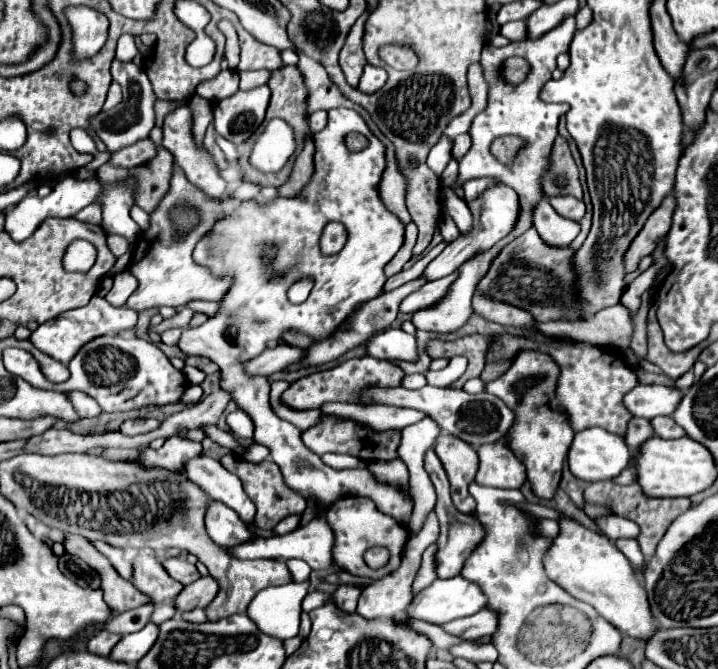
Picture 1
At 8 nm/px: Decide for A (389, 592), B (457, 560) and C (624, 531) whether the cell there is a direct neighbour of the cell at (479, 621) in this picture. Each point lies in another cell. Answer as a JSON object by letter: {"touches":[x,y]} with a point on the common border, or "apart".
{"A":"apart","B":"apart","C":"apart"}

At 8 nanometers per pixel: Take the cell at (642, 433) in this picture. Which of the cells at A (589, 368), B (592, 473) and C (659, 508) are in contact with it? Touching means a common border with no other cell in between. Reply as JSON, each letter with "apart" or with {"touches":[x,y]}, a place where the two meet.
{"A":{"touches":[627,426]},"B":{"touches":[628,445]},"C":"apart"}

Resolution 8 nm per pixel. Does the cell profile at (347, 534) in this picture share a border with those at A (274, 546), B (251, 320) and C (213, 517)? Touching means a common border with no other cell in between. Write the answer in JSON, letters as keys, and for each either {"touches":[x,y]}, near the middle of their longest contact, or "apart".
{"A":{"touches":[335,536]},"B":{"touches":[374,505]},"C":"apart"}

